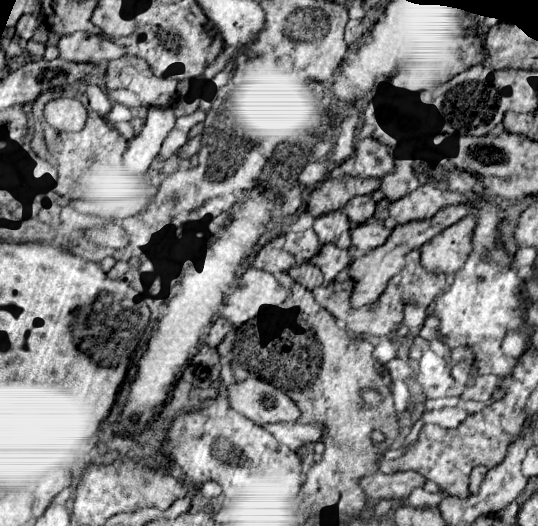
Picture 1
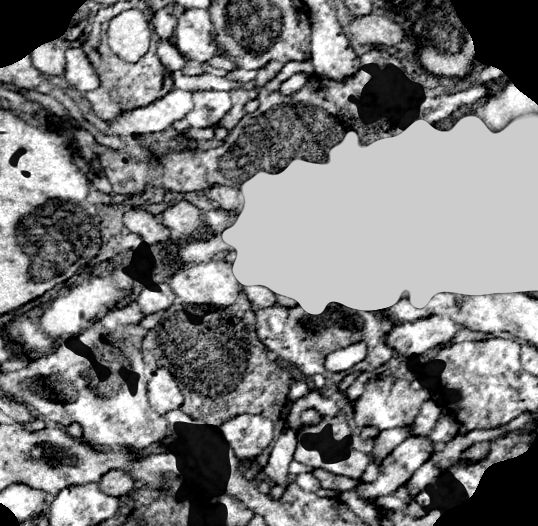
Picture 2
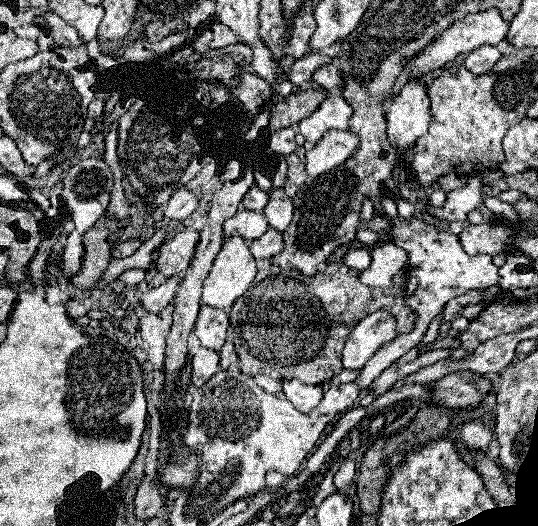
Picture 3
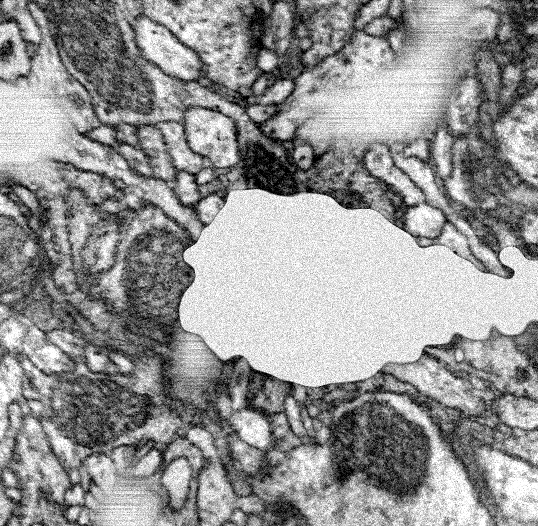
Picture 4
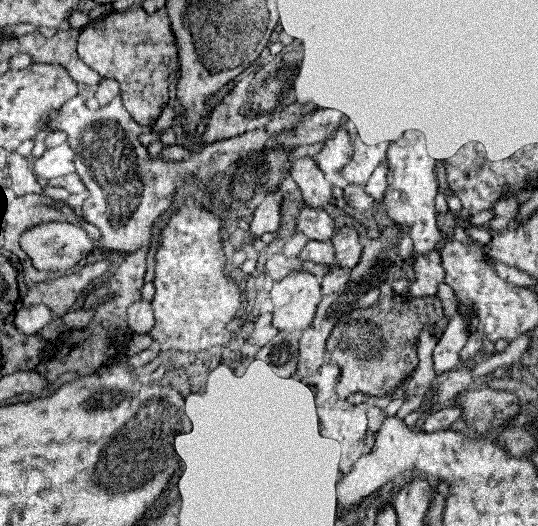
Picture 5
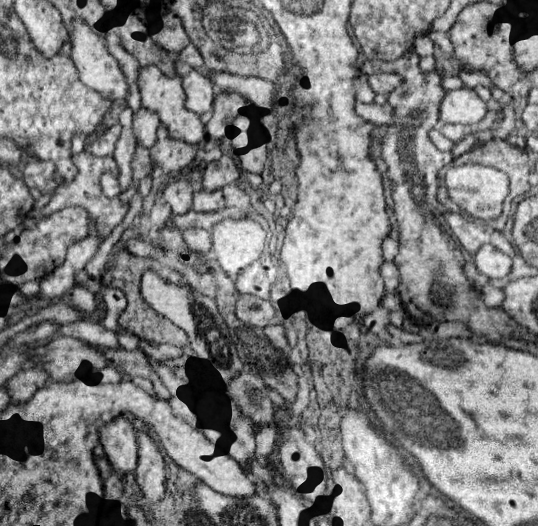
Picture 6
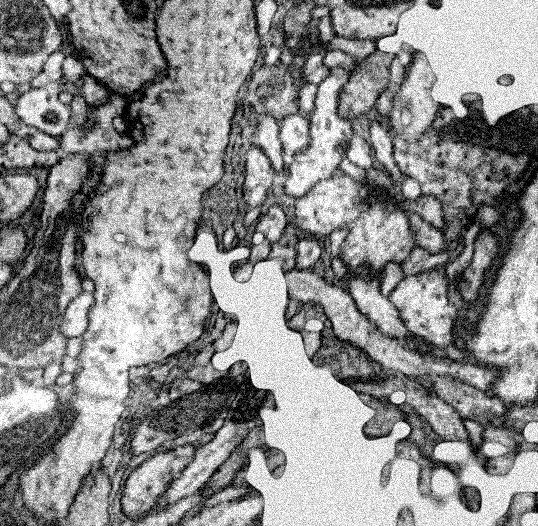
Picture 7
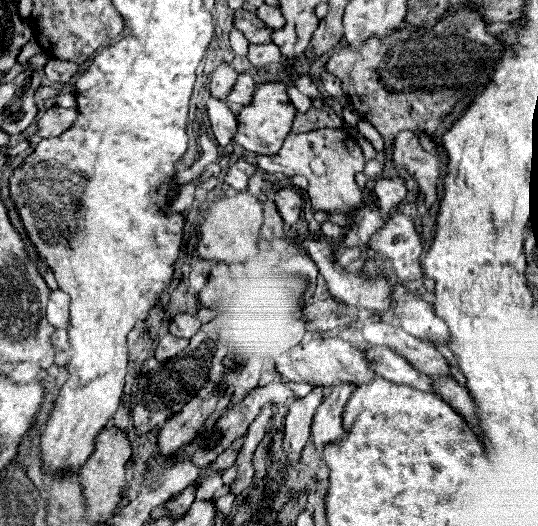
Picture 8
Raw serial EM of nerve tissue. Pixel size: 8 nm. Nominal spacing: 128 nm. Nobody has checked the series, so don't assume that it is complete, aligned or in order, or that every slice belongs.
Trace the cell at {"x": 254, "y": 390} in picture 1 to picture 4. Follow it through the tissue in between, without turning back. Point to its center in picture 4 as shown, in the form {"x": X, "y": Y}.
{"x": 425, "y": 221}

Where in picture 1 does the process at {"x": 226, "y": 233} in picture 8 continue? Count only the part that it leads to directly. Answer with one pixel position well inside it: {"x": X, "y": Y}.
{"x": 259, "y": 290}

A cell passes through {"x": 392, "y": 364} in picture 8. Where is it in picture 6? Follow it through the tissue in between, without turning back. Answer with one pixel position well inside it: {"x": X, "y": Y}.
{"x": 21, "y": 388}

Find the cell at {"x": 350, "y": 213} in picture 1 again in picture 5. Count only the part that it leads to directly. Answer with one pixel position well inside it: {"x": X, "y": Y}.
{"x": 334, "y": 156}

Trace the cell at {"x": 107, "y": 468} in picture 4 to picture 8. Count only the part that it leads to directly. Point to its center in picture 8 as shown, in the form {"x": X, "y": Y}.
{"x": 10, "y": 104}

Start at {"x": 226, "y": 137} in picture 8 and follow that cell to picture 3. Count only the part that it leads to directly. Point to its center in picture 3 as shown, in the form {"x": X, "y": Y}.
{"x": 182, "y": 205}

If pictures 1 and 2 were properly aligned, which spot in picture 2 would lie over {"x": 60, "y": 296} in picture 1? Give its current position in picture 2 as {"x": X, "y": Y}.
{"x": 39, "y": 190}

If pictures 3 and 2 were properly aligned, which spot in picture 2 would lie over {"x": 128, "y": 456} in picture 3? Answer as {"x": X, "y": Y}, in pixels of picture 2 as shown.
{"x": 2, "y": 294}

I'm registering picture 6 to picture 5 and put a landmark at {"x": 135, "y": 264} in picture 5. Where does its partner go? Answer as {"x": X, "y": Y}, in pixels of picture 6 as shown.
{"x": 395, "y": 212}

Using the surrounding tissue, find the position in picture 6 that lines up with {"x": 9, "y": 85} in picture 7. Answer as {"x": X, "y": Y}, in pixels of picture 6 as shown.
{"x": 487, "y": 84}

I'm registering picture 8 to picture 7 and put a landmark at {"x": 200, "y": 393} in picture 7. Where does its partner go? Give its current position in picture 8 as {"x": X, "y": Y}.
{"x": 189, "y": 350}

